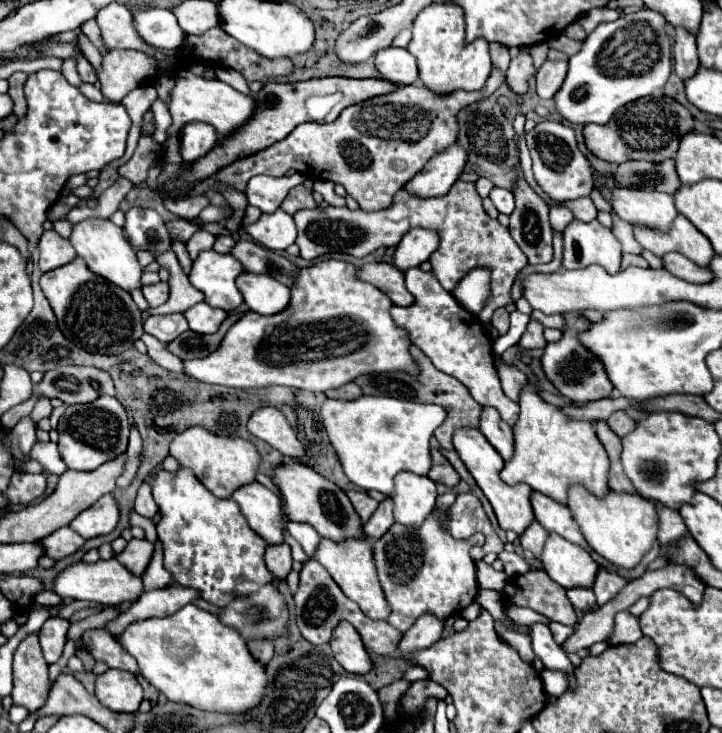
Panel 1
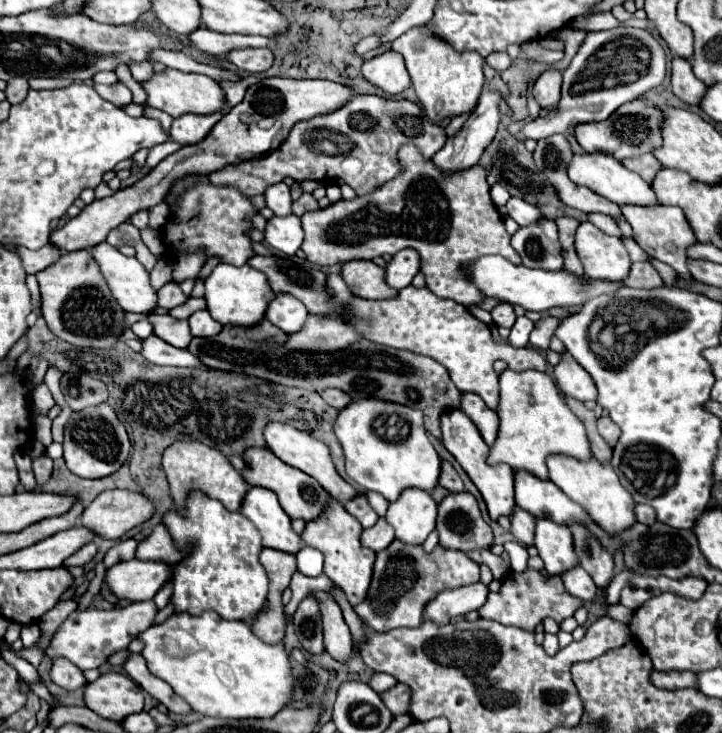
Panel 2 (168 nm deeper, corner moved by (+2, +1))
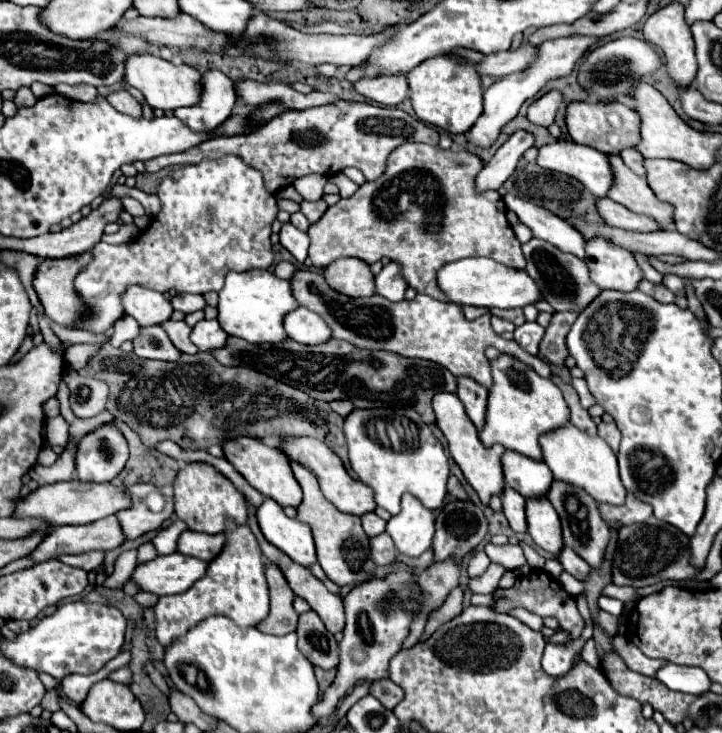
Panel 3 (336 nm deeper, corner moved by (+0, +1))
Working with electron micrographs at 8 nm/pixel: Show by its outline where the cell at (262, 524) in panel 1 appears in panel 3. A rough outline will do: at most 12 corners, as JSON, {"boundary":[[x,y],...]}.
{"boundary":[[265,498],[257,520],[265,538],[305,568],[317,562],[309,526]]}

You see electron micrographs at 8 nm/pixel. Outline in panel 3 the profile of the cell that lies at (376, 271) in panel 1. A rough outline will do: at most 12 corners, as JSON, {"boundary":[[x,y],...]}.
{"boundary":[[357,258],[331,262],[327,284],[349,298],[373,296],[375,278]]}

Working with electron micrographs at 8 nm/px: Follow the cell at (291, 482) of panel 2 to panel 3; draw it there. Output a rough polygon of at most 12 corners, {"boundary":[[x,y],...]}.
{"boundary":[[249,436],[225,440],[225,458],[263,496],[301,504],[281,450]]}

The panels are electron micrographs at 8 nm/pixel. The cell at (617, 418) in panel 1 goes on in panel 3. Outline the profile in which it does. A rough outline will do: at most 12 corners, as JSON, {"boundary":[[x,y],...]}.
{"boundary":[[599,424],[599,436],[617,452],[621,432],[615,424]]}

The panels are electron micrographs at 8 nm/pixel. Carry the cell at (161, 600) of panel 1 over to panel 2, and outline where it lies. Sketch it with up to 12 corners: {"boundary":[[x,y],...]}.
{"boundary":[[153,600],[71,612],[47,656],[99,668],[155,622]]}

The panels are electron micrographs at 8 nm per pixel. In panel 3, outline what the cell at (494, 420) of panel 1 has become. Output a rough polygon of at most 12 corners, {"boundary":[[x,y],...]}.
{"boundary":[[457,378],[457,396],[467,416],[481,428],[487,390],[473,378]]}

